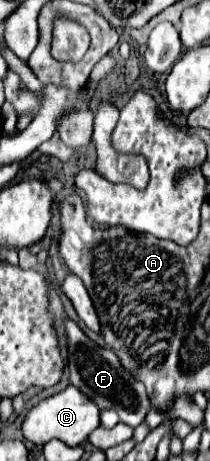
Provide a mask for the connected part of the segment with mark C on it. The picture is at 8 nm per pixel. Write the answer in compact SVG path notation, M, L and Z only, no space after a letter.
M68 385L64 391L40 401L30 409L22 423L22 433L30 443L44 445L50 439L60 439L66 445L80 445L88 439L88 435L100 427L100 409L94 401L90 401L84 393L80 393L74 385Z

